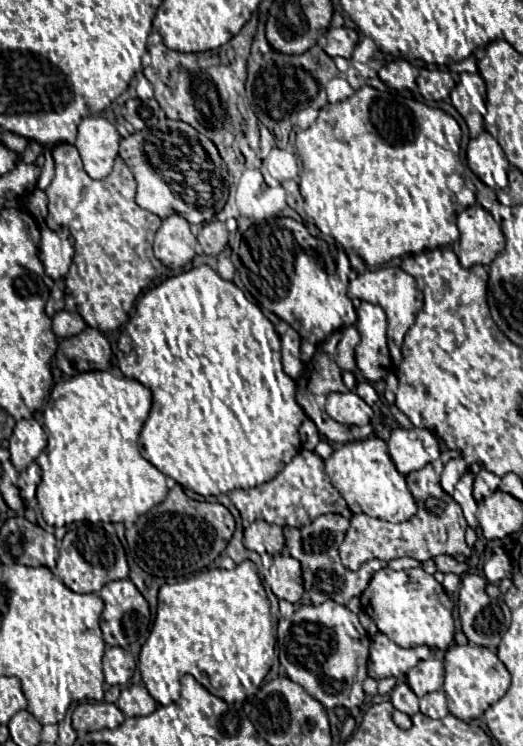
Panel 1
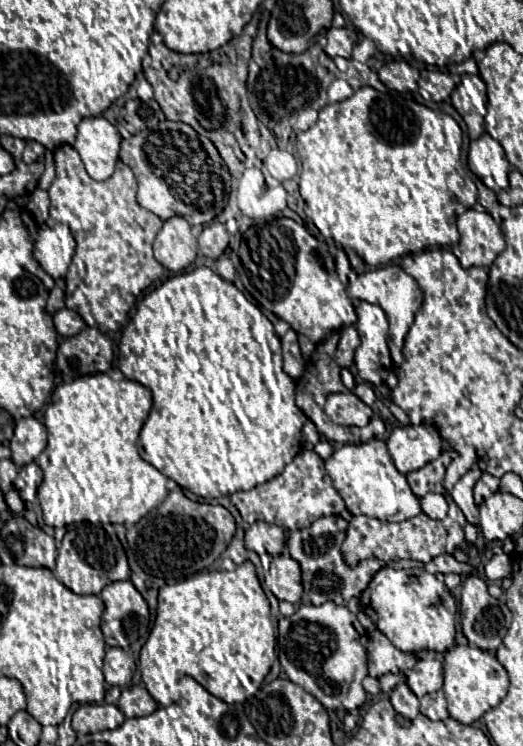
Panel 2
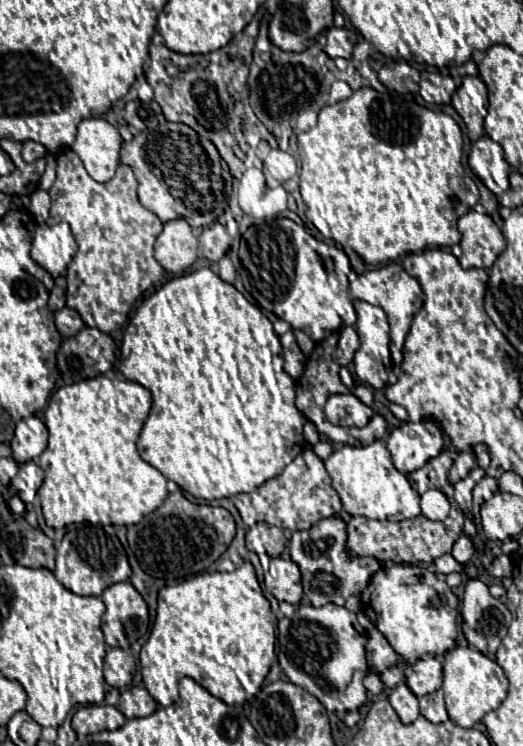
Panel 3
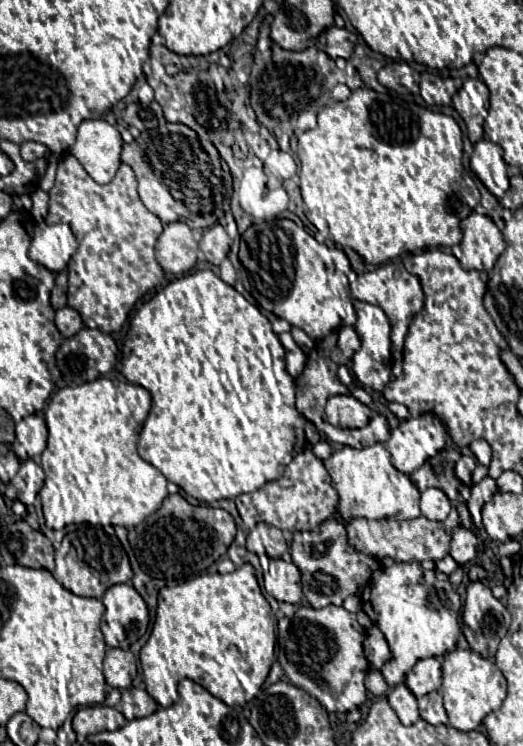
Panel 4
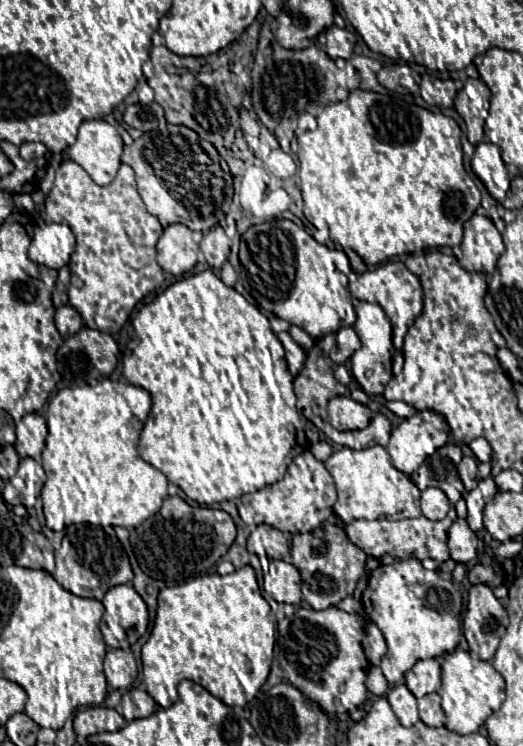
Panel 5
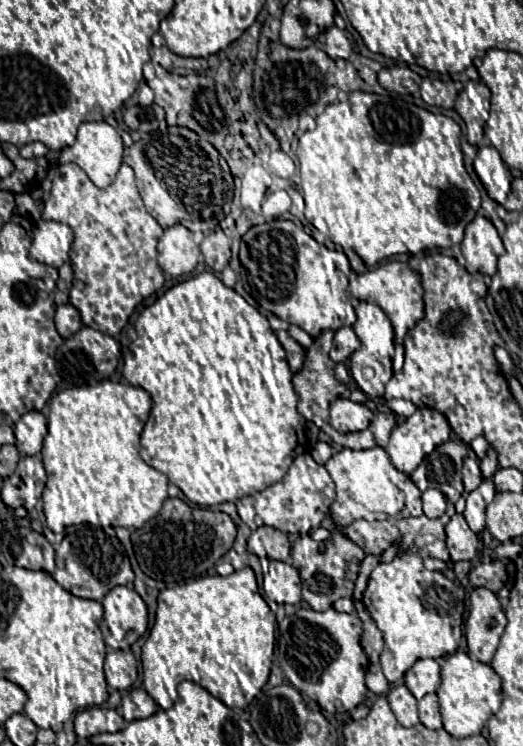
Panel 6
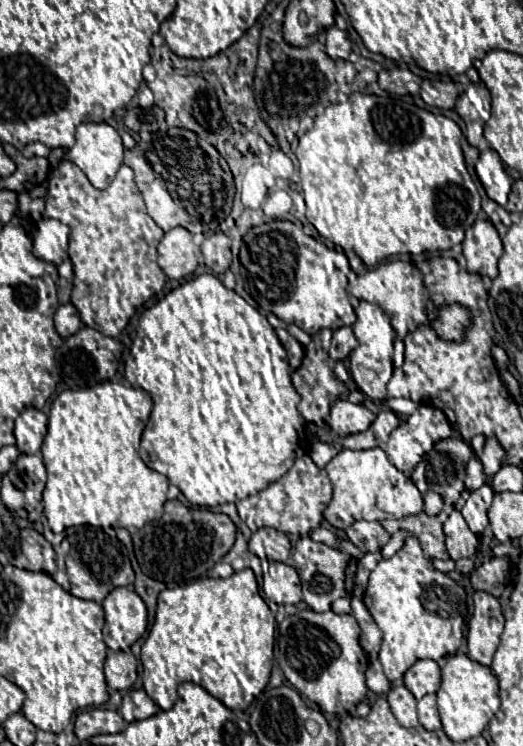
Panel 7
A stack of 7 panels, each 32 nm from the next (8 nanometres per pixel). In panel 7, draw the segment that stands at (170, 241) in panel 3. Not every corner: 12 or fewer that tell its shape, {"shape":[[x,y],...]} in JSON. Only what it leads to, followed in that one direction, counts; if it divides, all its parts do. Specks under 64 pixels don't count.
{"shape":[[186,228],[158,244],[158,266],[172,280],[190,276],[200,258]]}

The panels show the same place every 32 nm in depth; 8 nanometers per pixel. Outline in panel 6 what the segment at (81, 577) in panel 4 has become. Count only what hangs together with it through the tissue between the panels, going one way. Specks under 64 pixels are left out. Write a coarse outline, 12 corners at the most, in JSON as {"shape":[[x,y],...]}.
{"shape":[[74,524],[56,550],[54,580],[100,602],[132,584],[114,528]]}

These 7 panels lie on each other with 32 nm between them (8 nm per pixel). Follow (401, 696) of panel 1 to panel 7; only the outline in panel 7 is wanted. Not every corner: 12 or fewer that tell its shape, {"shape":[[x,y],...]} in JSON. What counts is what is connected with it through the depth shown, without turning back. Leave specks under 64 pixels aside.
{"shape":[[406,686],[388,692],[396,720],[412,728],[418,724],[416,698]]}

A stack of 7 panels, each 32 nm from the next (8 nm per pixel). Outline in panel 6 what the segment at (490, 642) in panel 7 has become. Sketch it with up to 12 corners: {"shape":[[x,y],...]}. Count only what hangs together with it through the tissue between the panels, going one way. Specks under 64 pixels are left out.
{"shape":[[474,588],[464,622],[470,656],[490,662],[506,614],[496,594]]}

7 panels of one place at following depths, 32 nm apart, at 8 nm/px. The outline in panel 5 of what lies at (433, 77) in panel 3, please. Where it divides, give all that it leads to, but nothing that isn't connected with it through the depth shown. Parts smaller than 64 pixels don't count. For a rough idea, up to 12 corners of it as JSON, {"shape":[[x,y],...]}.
{"shape":[[425,74],[419,87],[428,105],[453,106],[457,94],[454,80]]}

